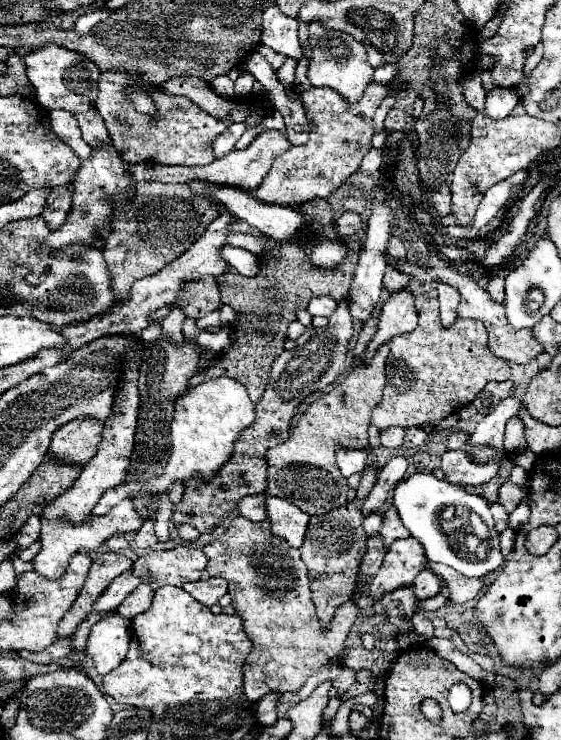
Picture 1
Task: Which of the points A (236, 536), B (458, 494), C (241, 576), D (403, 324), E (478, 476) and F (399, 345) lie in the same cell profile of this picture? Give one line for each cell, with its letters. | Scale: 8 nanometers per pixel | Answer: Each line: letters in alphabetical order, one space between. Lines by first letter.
A C
B
D
E
F

